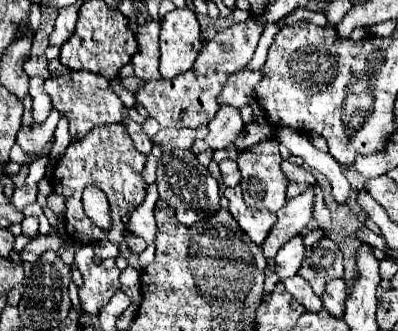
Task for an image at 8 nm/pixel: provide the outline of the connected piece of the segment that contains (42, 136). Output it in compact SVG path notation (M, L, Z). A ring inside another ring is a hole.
M53 107L45 122L40 123L40 125L34 123L32 129L20 129L16 143L24 151L28 151L32 155L38 155L38 151L42 151L42 147L48 143L50 135L54 135L54 129L56 129L59 119L59 112Z

